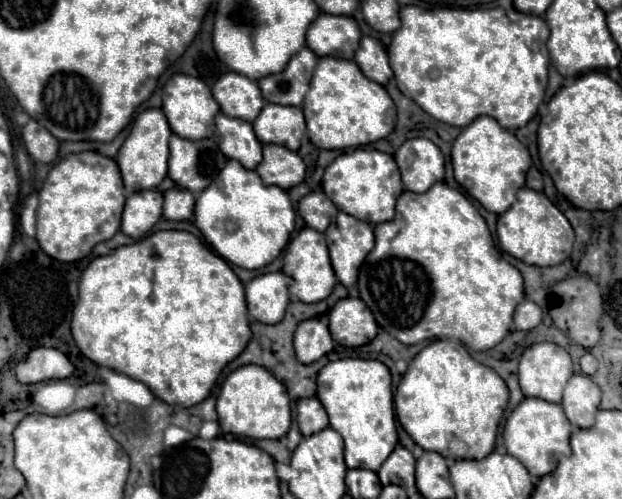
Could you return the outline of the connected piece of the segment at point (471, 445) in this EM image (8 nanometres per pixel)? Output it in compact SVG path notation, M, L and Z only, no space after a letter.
M438 339L426 345L408 365L408 371L404 373L396 395L394 395L394 409L400 425L404 431L424 449L440 453L442 457L452 459L484 459L488 453L492 453L498 433L498 423L504 415L508 403L508 387L502 381L502 377L478 363L470 357L466 347L458 339Z

